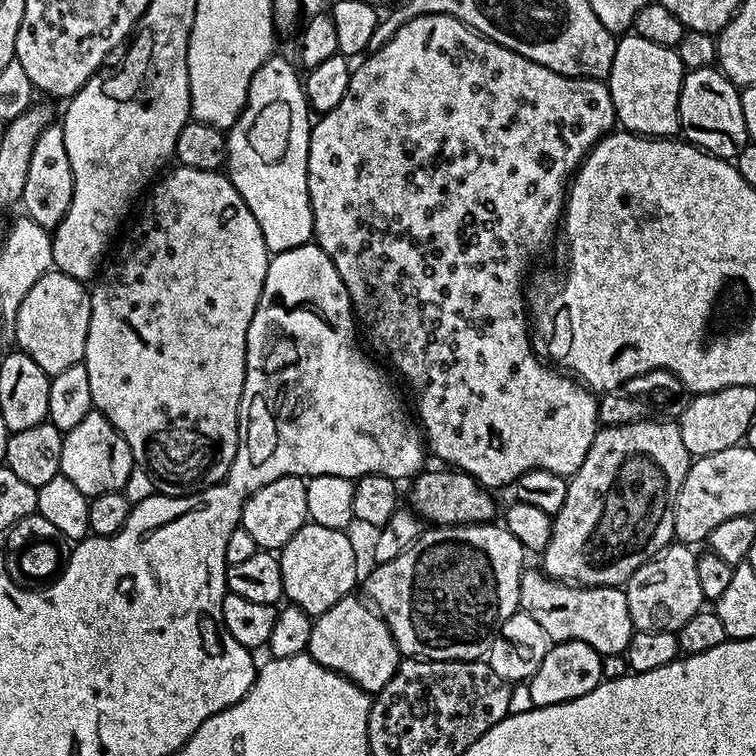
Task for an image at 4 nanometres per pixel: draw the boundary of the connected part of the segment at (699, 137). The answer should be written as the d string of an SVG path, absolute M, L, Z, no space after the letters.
M719 67L685 71L678 110L683 139L712 156L729 162L735 161L740 151L750 143L746 134L746 122L742 119L740 88L725 76Z

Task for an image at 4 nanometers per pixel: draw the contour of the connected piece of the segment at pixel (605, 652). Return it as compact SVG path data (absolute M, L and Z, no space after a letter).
M525 567L520 579L520 608L542 626L549 641L581 640L600 653L601 657L627 653L634 631L630 622L630 606L626 606L623 587L586 588L553 580L539 567Z

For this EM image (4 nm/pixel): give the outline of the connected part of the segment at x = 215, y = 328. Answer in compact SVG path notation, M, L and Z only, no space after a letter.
M176 166L173 172L167 172L151 185L150 191L143 197L144 209L141 210L136 225L128 233L123 233L124 241L115 245L117 248L116 253L115 248L111 253L112 261L103 265L98 279L91 285L90 330L86 334L82 363L90 378L93 409L102 413L115 426L118 434L126 438L133 461L148 473L153 489L166 496L188 496L191 492L201 492L221 483L227 476L240 445L240 399L246 378L246 330L250 330L250 318L254 318L254 310L266 282L270 253L258 221L254 219L254 214L250 214L250 206L242 202L242 194L234 190L223 171Z

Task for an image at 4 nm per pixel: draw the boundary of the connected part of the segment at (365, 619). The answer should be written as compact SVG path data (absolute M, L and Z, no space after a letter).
M343 596L338 602L334 602L334 606L330 606L330 610L313 619L307 653L314 658L314 662L342 674L350 682L358 685L363 692L375 694L382 690L382 686L386 686L386 682L390 682L390 678L394 678L402 657L380 613L371 603L363 599L360 601L358 596Z

